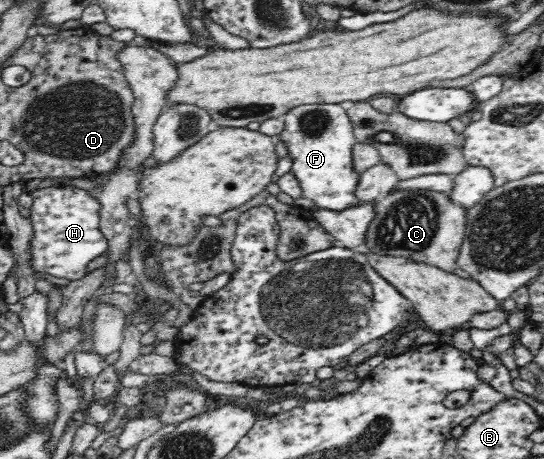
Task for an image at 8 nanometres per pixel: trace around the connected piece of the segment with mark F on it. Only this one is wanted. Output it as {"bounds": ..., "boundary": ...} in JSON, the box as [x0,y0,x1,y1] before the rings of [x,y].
{"bounds":[277,104,363,211],"boundary":[[[340,104],[300,105],[296,109],[290,109],[282,118],[284,131],[277,138],[282,138],[287,143],[288,155],[293,159],[291,170],[299,181],[301,197],[310,200],[320,210],[344,211],[363,205],[356,196],[361,173],[356,172],[352,157],[352,149],[357,141],[345,109]]]}

